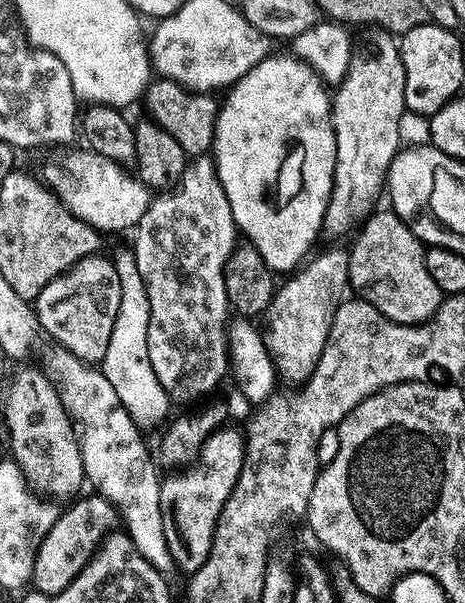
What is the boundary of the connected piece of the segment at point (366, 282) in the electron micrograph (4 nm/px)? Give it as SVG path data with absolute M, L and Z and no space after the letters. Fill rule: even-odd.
M388 208L373 212L359 227L355 238L356 243L348 250L348 281L351 289L365 302L378 308L378 312L382 312L391 322L415 326L417 322L428 321L440 307L442 295L438 284L434 284L434 279L430 277L430 272L426 272L425 243L416 238L408 225Z

